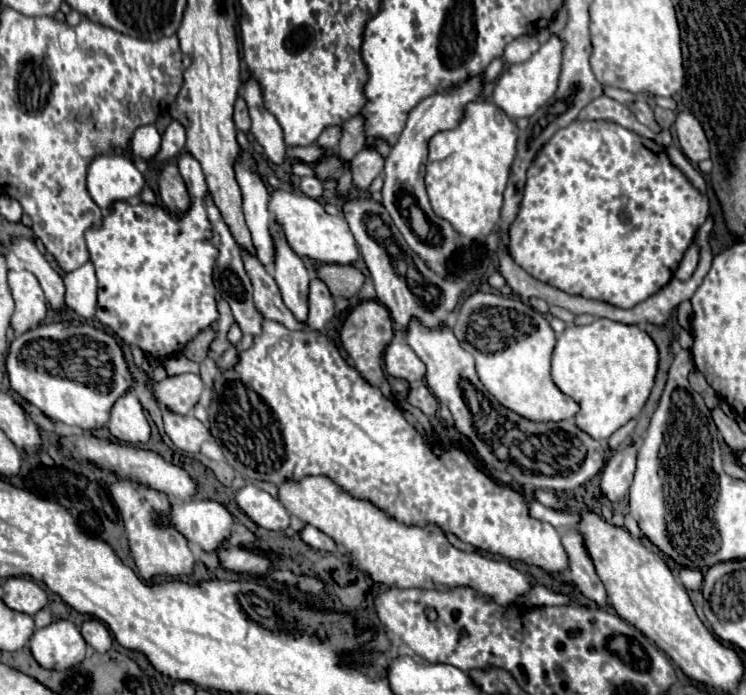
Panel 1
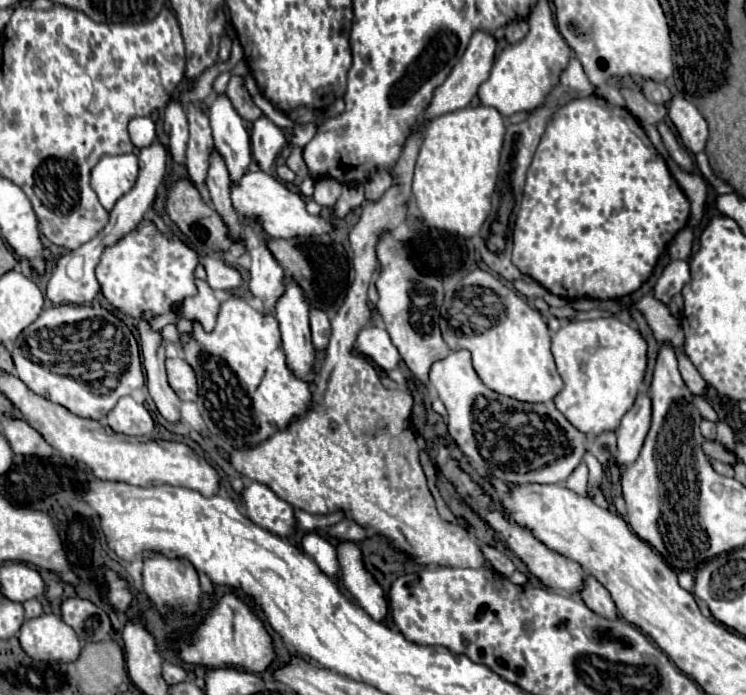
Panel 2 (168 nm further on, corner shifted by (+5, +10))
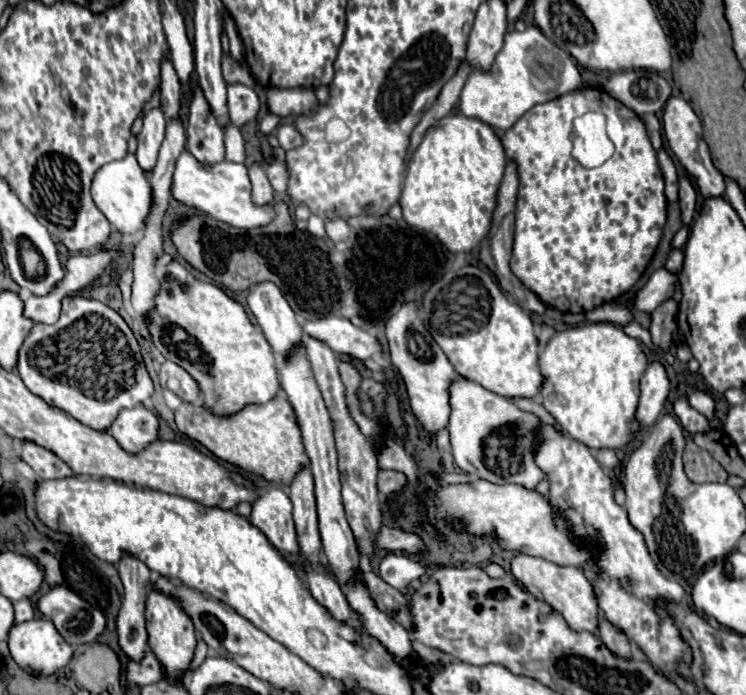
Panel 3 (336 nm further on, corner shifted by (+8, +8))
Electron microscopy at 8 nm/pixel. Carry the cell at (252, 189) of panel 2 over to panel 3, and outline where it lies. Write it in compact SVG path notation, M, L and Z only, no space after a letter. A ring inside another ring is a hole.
M183 152L177 160L171 194L175 200L195 208L197 212L209 214L211 218L227 222L235 228L261 228L261 226L271 224L277 216L275 202L269 202L263 206L253 204L251 180L247 176L245 164L235 164L235 162L223 160L215 166L205 166L205 164L199 164L189 152Z

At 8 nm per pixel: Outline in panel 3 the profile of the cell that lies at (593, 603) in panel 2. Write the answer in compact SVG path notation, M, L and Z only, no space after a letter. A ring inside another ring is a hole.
M599 614L599 626L597 626L599 638L615 652L617 656L631 656L631 642L625 636L623 630L619 630L615 624L611 624L603 614Z

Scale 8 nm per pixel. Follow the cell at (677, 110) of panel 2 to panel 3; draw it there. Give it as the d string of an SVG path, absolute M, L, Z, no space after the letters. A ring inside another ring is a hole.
M671 96L667 100L665 110L663 110L663 130L665 130L665 136L669 140L671 150L679 158L679 162L685 166L685 170L691 176L695 176L703 198L725 198L727 200L727 196L725 196L725 178L723 178L721 172L717 172L717 168L711 162L709 148L703 140L703 128L701 128L699 116L693 112L693 108L683 98Z

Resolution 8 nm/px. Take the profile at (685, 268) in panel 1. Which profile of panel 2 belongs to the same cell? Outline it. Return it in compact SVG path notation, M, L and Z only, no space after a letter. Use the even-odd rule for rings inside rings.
M672 260L664 268L662 276L658 278L652 296L656 300L660 300L662 304L668 304L672 300L672 296L676 296L682 290L682 286L686 286L686 282L690 282L688 262L684 262L684 260Z

